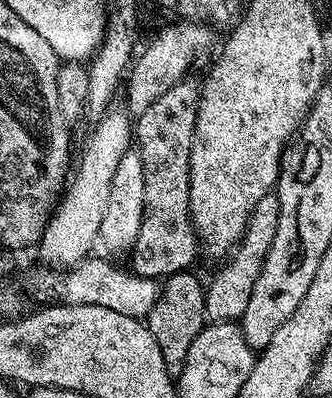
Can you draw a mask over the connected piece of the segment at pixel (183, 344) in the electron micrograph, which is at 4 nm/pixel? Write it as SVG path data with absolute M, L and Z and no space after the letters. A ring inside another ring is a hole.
M190 270L171 274L161 283L158 299L147 314L146 323L149 331L156 338L170 376L178 377L183 370L184 360L187 359L187 350L192 346L192 340L206 324L206 291L203 279L198 279Z

